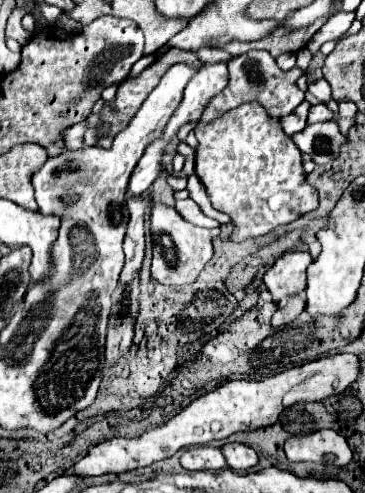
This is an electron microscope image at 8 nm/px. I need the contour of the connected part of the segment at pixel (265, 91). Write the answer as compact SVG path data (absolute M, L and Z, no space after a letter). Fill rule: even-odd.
M249 51L245 55L233 57L229 61L229 85L215 99L209 101L207 109L203 111L203 119L201 119L199 125L211 123L219 115L223 115L225 111L229 111L233 107L239 107L243 103L249 103L249 101L261 103L271 117L281 119L281 117L289 115L305 97L305 93L295 83L301 75L303 75L303 71L299 71L297 67L293 67L291 71L279 69L275 59L267 51Z

